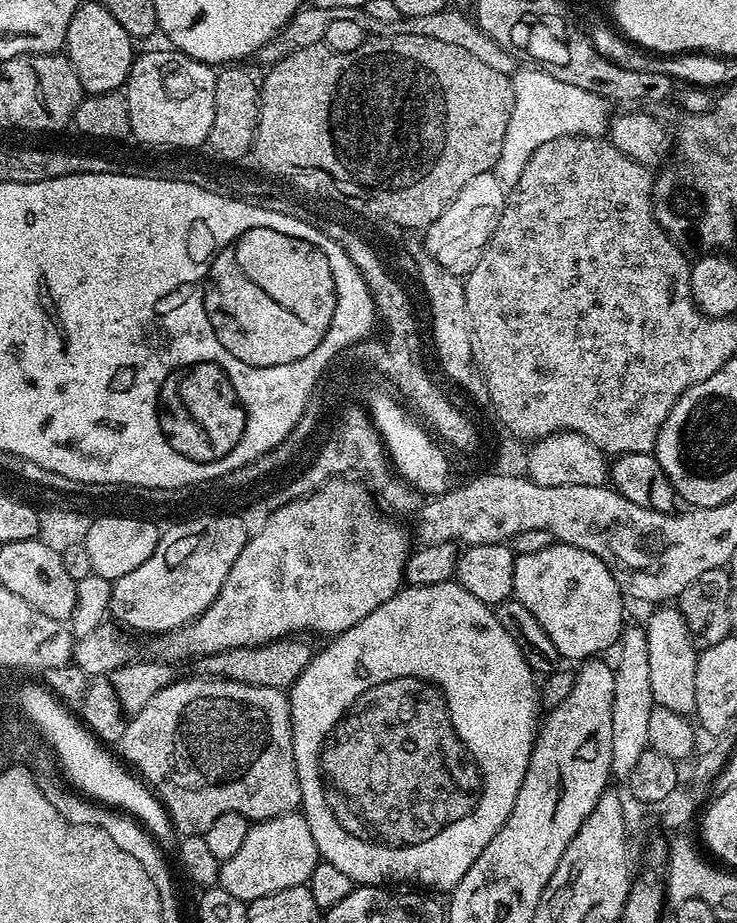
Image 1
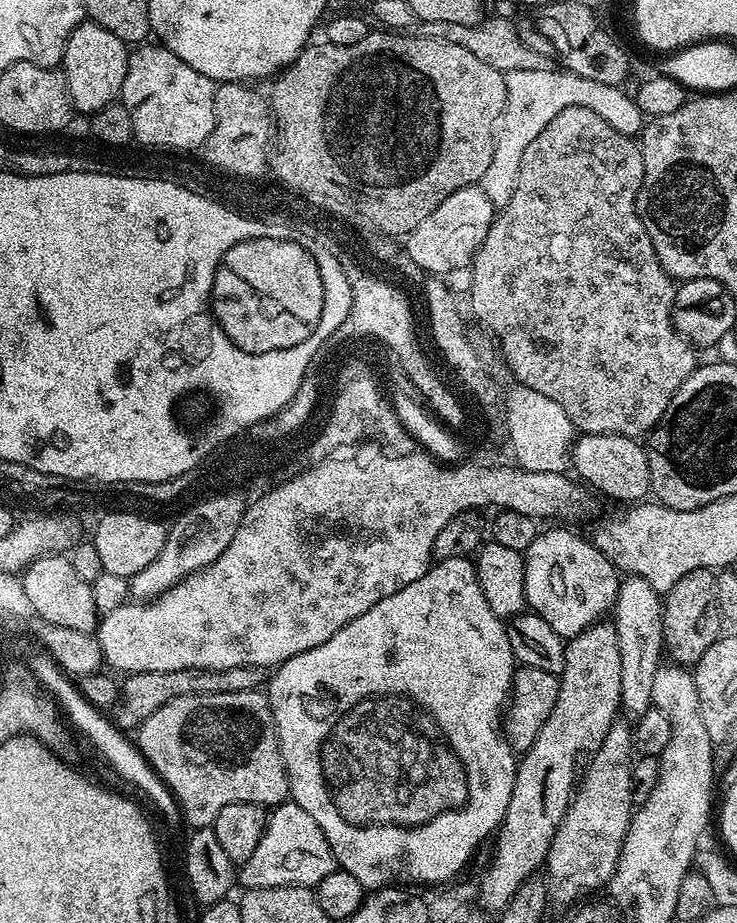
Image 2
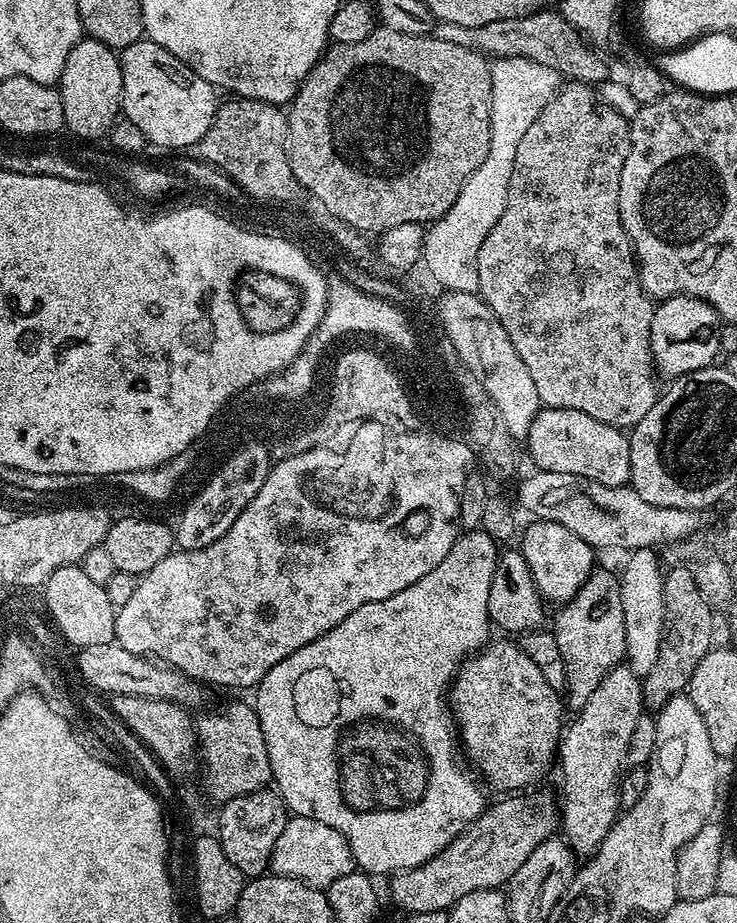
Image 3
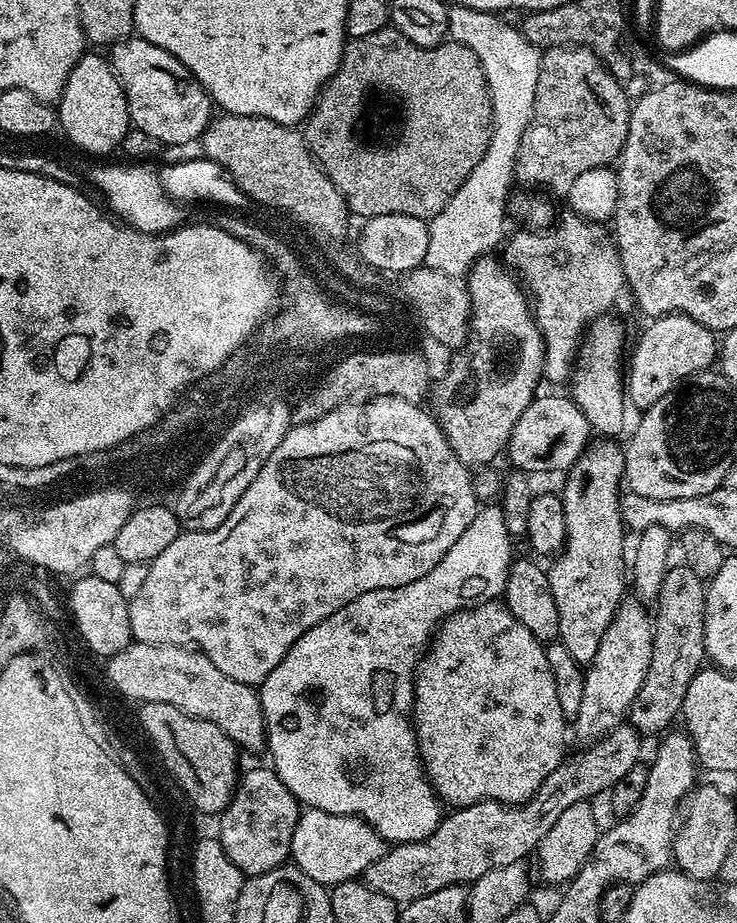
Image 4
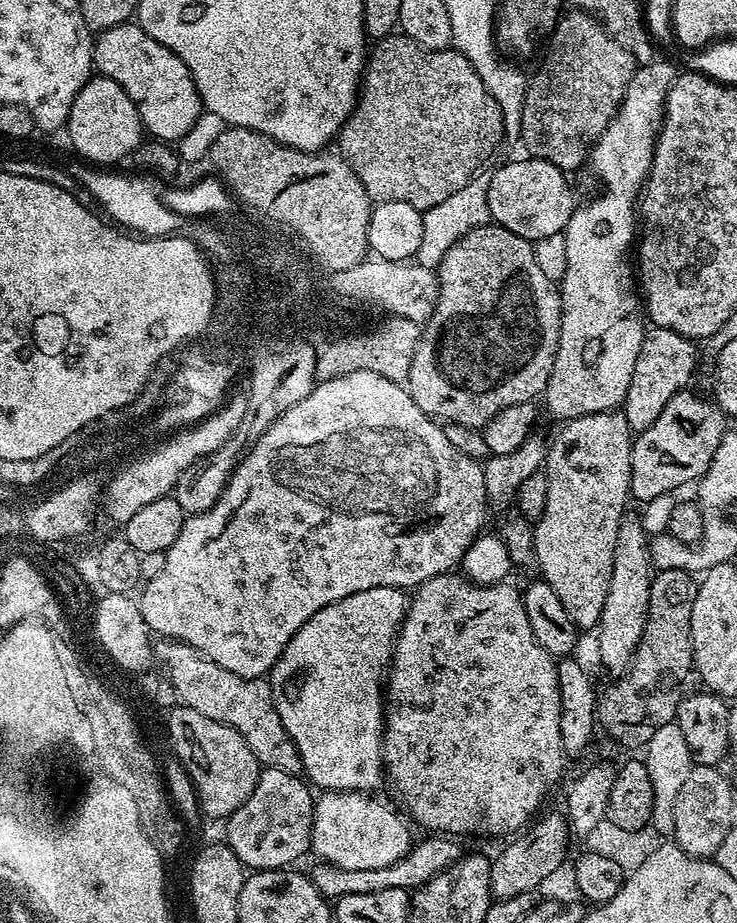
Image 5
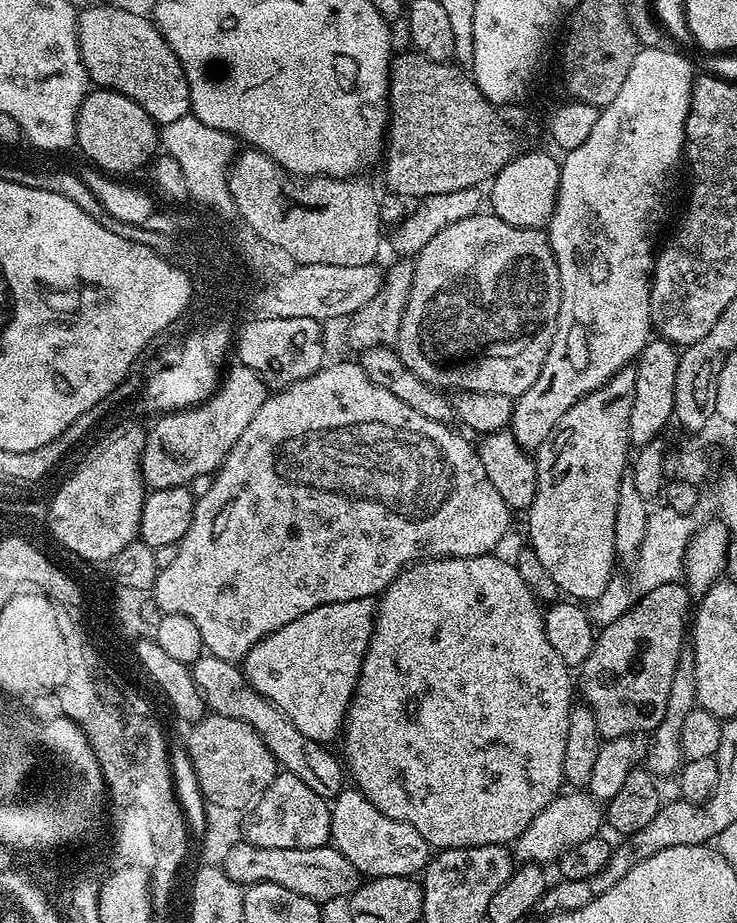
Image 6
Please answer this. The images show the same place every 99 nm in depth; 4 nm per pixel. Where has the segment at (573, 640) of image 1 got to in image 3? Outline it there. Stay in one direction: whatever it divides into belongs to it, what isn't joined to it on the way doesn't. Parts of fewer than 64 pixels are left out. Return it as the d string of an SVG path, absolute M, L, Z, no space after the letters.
M537 518L531 522L533 524L528 524L525 528L523 525L519 533L518 550L526 558L526 566L530 566L530 574L540 595L545 601L552 603L553 600L553 605L559 606L572 600L574 594L578 594L580 587L587 582L588 575L594 571L594 549L585 540L578 538L574 530L566 530L566 526L559 525L558 522Z

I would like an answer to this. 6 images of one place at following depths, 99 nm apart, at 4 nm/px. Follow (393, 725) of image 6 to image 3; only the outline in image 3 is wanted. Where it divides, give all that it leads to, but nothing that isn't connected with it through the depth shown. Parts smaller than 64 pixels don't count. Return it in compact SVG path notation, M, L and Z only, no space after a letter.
M493 639L460 665L450 685L450 712L462 741L463 755L480 767L479 775L484 775L494 787L501 788L504 791L501 793L516 794L527 789L524 788L527 784L534 783L547 770L551 760L553 763L566 724L566 704L561 693L554 691L550 682L542 678L542 670L534 666L515 639L500 639L504 640Z

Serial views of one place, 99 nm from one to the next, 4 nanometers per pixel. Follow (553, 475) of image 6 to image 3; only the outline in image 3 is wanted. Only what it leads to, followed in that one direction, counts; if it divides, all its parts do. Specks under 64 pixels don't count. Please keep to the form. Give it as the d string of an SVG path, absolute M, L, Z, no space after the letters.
M594 570L588 575L588 580L574 594L572 600L555 609L556 621L551 621L550 631L558 642L558 650L562 653L562 662L566 666L566 704L569 709L579 710L586 706L590 694L598 690L598 682L606 678L611 668L617 667L625 659L626 624L623 622L622 598L620 597L620 582L617 573Z

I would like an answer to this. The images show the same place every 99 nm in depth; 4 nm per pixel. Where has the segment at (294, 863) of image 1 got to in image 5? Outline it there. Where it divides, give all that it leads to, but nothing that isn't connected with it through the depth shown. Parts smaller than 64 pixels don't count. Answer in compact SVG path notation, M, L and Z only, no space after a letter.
M321 791L315 797L311 855L342 870L382 870L382 866L398 862L414 843L409 821L376 798L367 792Z

